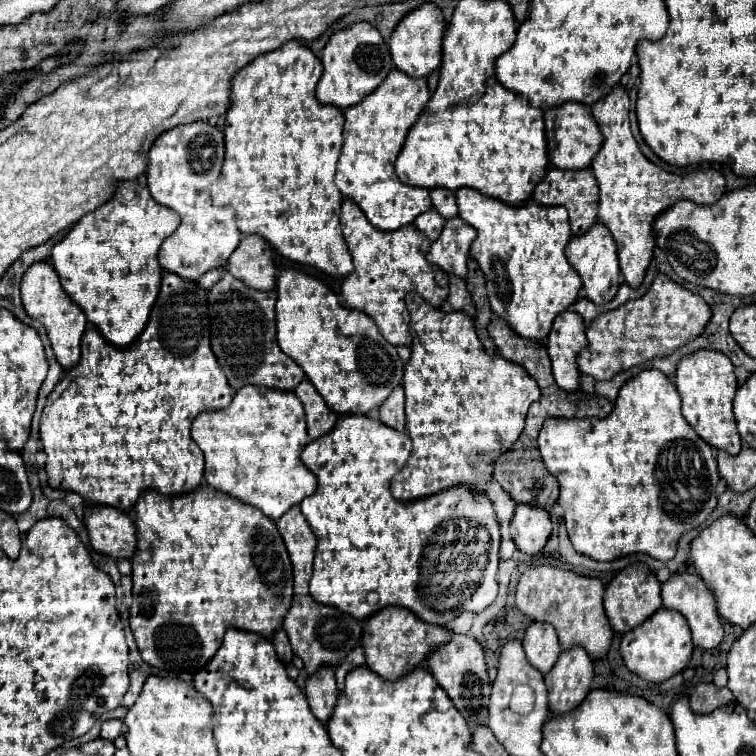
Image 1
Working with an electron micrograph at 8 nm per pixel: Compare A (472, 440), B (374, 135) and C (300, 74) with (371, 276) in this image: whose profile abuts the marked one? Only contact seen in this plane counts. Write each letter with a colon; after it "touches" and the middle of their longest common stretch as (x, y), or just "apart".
A: touches (408, 311)
B: touches (372, 223)
C: touches (345, 241)

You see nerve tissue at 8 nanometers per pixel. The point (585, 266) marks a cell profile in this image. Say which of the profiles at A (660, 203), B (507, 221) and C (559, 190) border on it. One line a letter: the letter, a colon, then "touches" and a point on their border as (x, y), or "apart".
A: touches (616, 246)
B: touches (573, 266)
C: touches (585, 231)

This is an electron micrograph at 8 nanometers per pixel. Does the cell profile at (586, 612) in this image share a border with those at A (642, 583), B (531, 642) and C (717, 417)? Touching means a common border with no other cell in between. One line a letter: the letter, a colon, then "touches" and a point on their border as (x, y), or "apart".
A: touches (605, 610)
B: touches (553, 627)
C: apart

